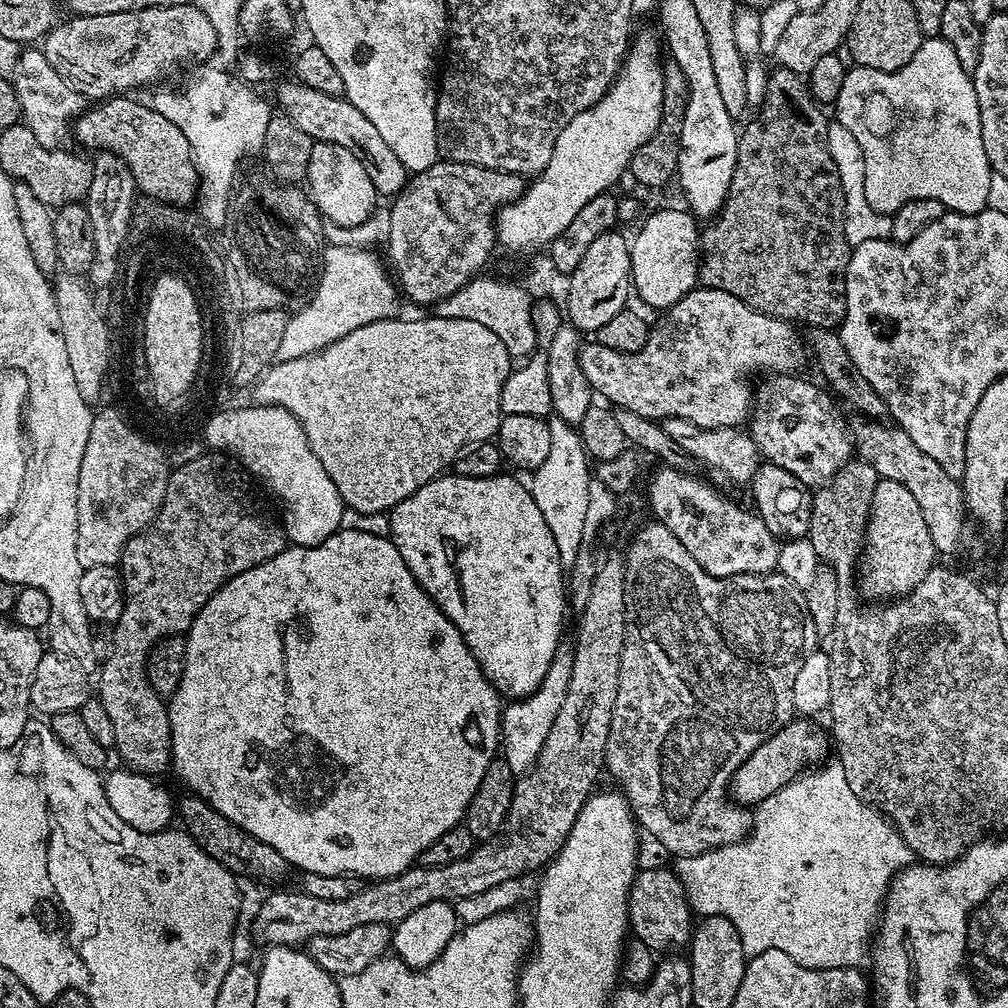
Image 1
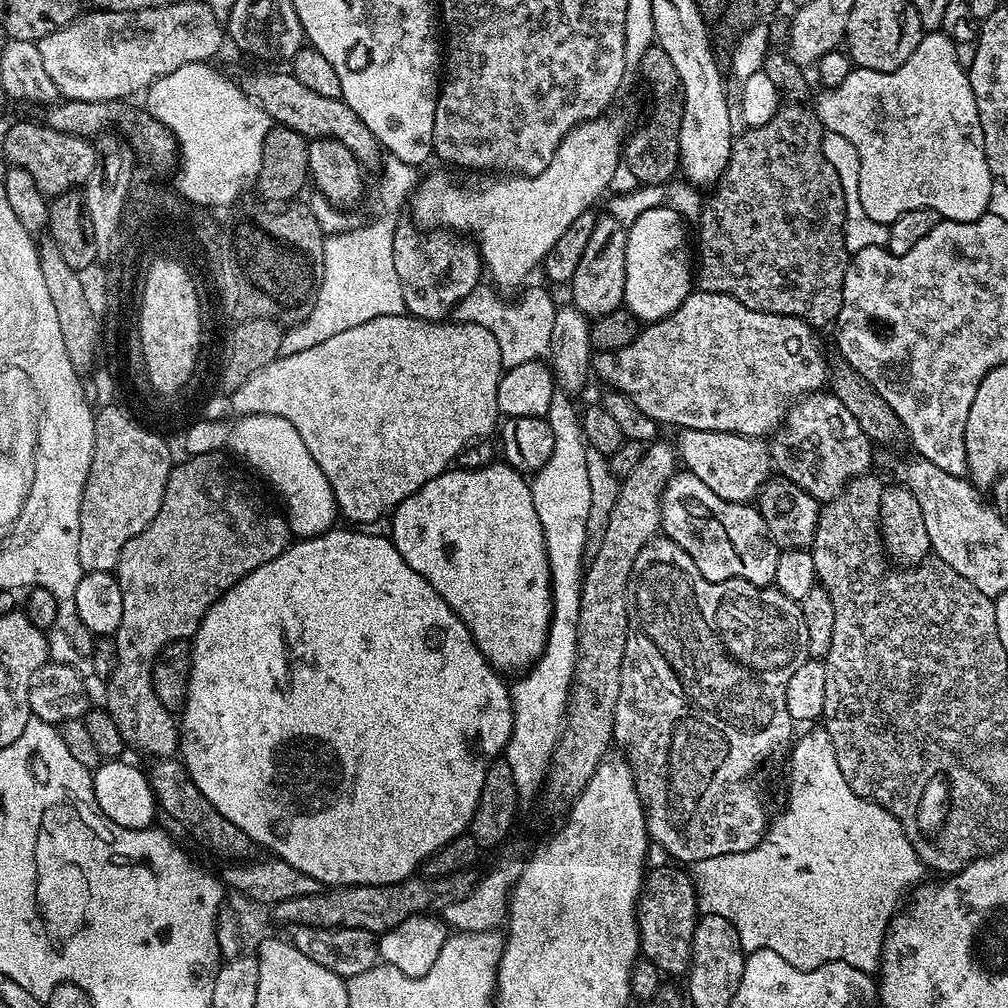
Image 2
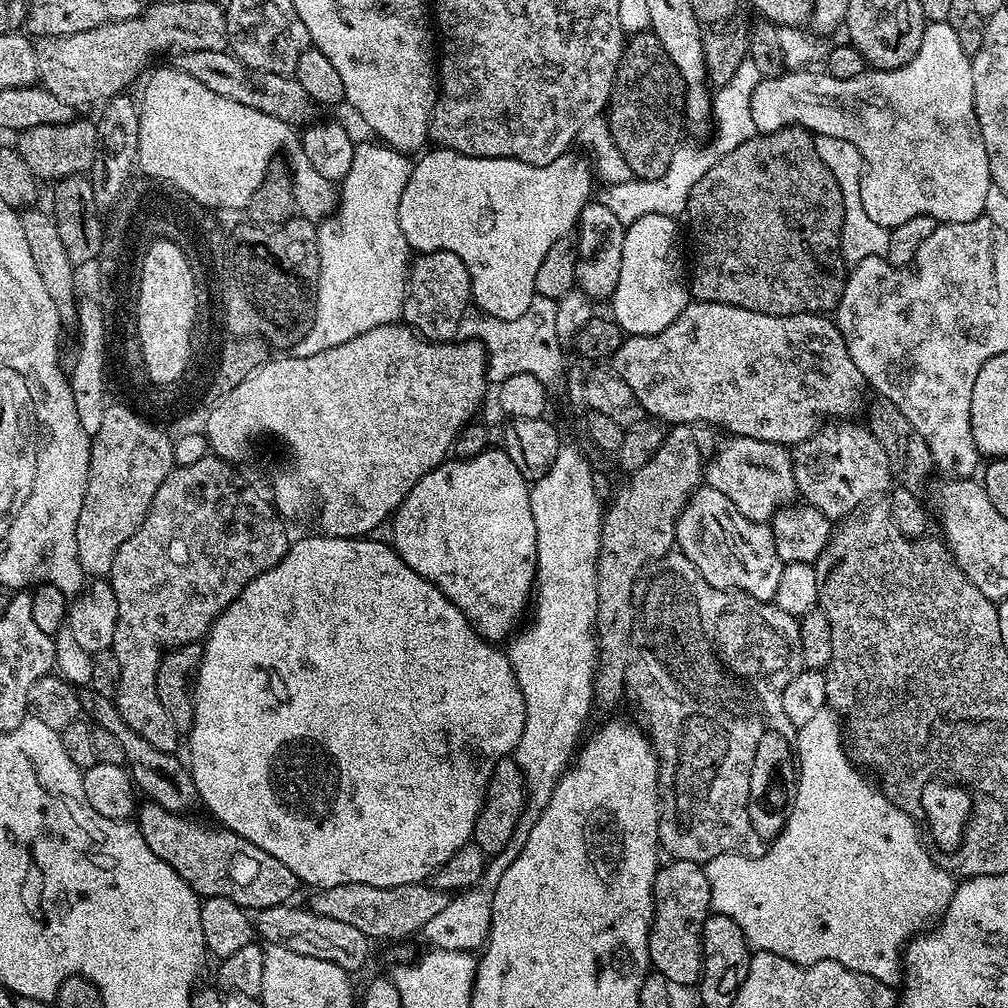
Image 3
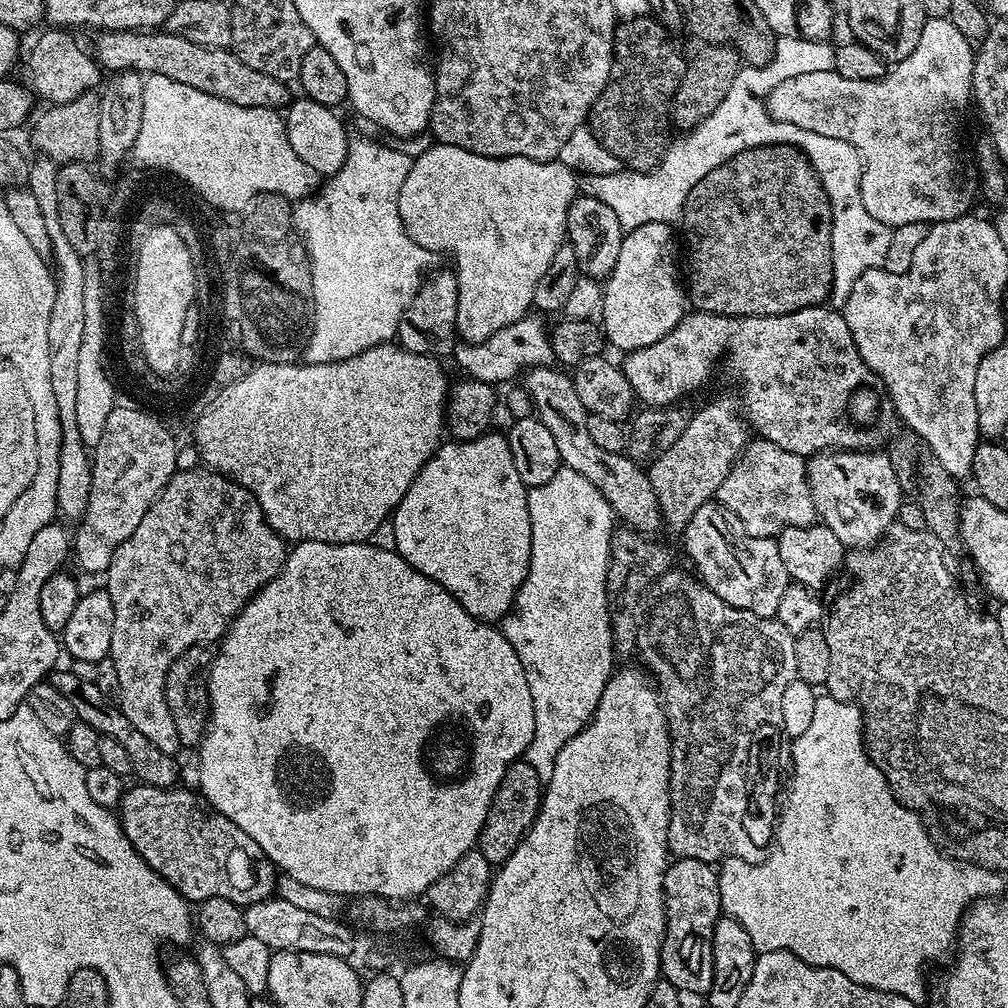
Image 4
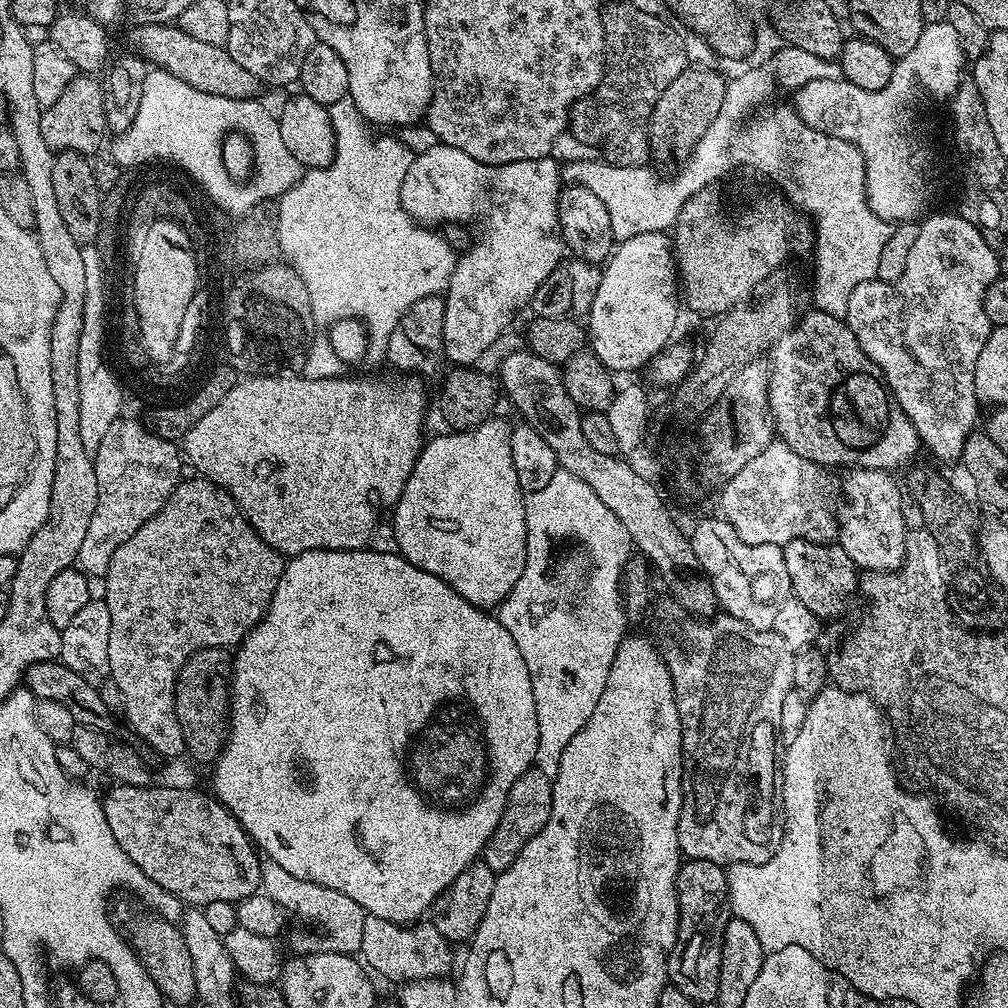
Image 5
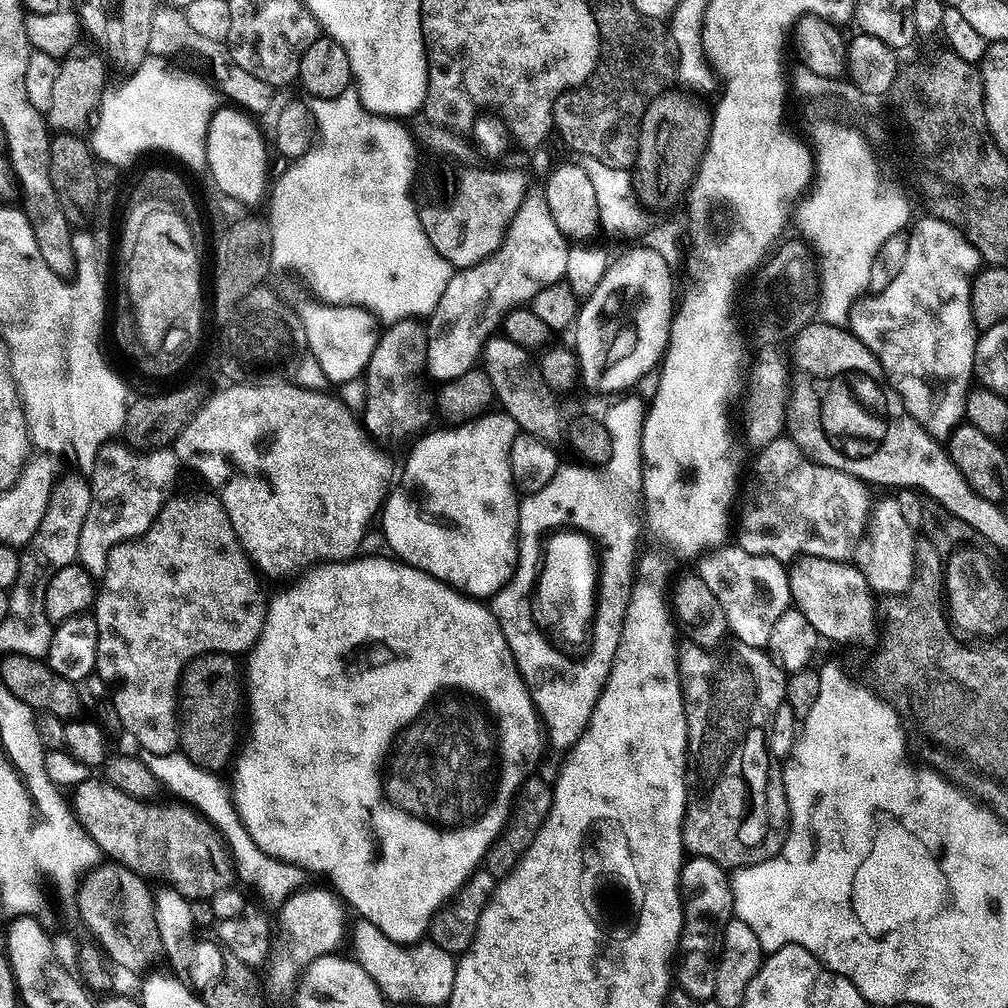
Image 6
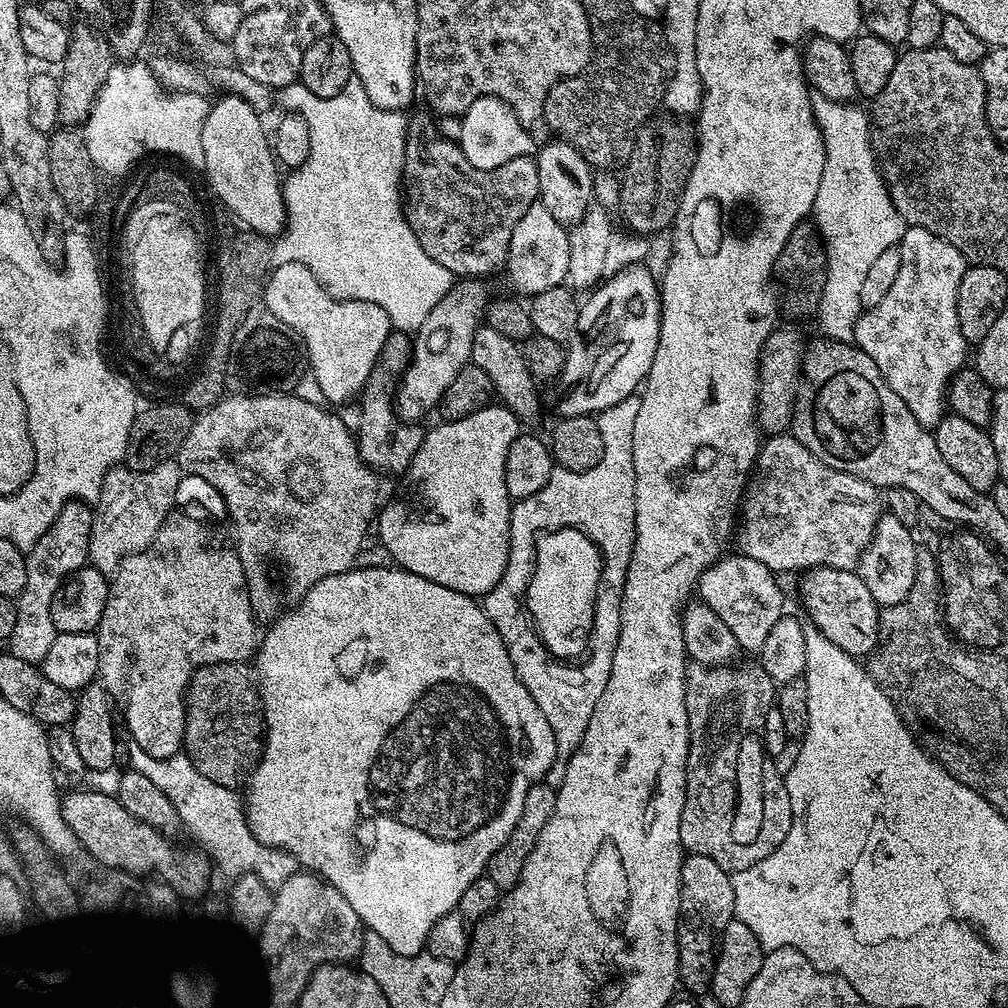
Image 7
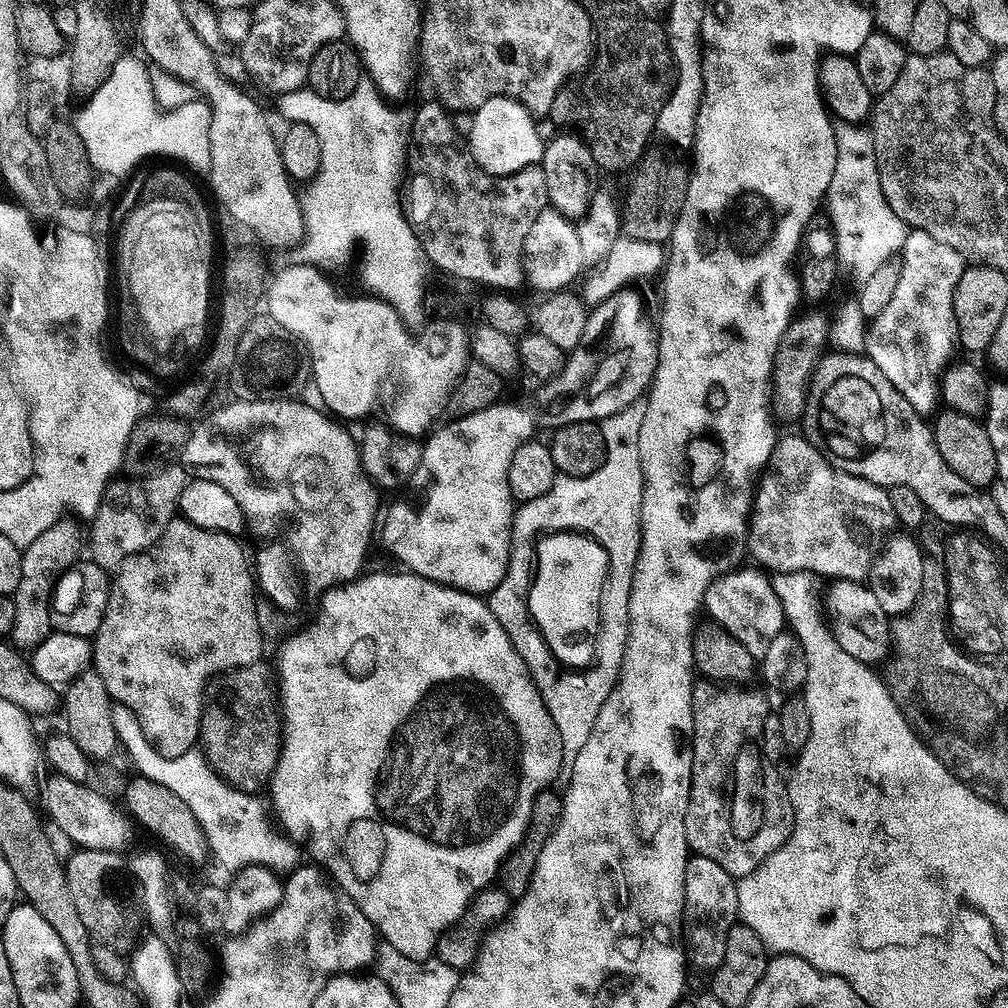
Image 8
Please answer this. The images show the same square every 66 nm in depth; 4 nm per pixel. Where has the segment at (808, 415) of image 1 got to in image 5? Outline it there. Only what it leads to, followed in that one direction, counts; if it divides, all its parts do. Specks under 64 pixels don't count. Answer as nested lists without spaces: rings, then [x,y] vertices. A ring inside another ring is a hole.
[[[849,468],[843,473],[844,481],[841,482],[840,488],[844,491],[844,513],[841,511],[838,516],[838,543],[842,550],[846,550],[848,557],[852,559],[852,563],[856,565],[857,569],[867,570],[868,572],[894,572],[900,567],[900,563],[904,560],[904,537],[906,529],[904,526],[904,519],[902,518],[902,506],[900,501],[902,499],[902,488],[896,485],[896,476],[891,472],[879,472],[877,468]]]

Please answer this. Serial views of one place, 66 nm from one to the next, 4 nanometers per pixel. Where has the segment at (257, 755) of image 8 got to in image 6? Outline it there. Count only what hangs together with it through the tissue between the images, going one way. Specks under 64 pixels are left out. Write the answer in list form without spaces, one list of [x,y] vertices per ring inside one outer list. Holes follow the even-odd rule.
[[[219,650],[205,652],[203,656],[189,660],[180,676],[180,748],[188,755],[189,765],[204,768],[207,772],[223,773],[238,748],[236,719],[242,716],[242,672],[236,669],[236,660],[235,655]]]

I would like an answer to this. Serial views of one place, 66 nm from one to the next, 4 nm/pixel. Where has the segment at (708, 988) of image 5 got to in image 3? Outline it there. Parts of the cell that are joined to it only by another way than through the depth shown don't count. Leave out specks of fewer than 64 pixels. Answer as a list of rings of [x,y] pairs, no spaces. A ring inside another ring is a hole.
[[[669,859],[657,867],[652,891],[648,963],[668,979],[669,985],[699,985],[700,971],[704,969],[704,923],[711,912],[710,882],[703,864]]]

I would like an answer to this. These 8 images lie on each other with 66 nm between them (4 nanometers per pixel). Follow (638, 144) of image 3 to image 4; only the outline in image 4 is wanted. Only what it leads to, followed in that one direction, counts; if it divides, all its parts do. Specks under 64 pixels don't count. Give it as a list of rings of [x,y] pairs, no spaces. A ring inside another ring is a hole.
[[[651,15],[621,19],[612,43],[610,78],[590,113],[590,127],[598,142],[634,172],[656,168],[670,143],[670,109],[684,77],[686,56],[668,36],[669,29]]]

